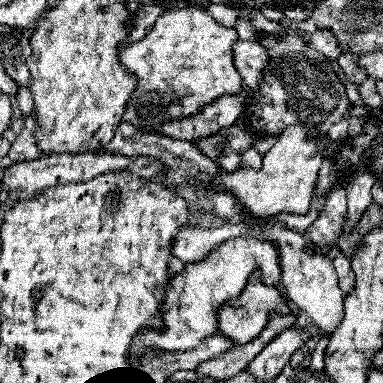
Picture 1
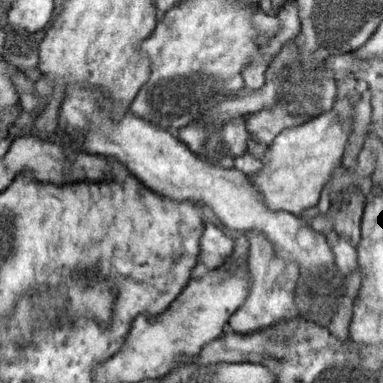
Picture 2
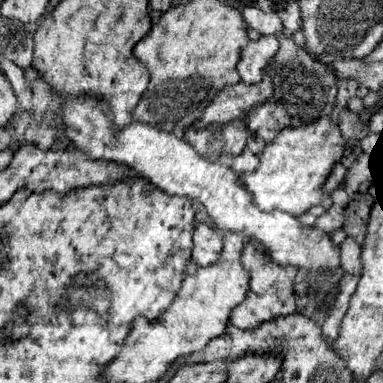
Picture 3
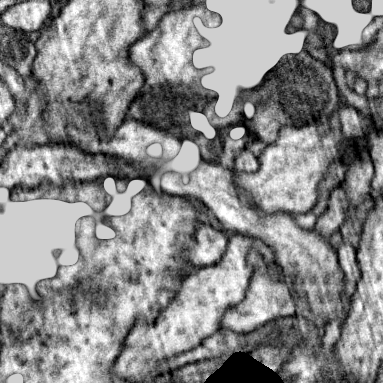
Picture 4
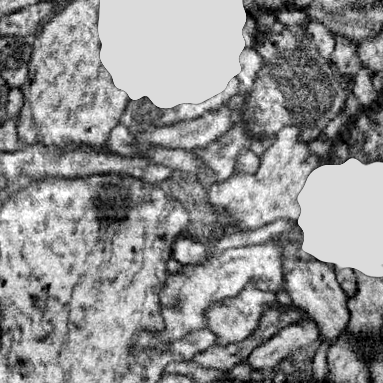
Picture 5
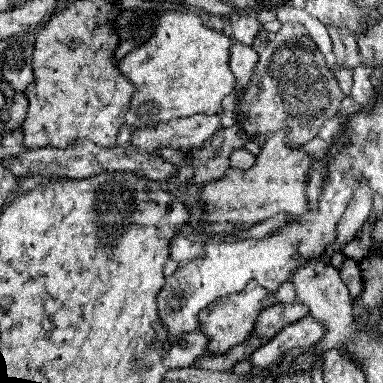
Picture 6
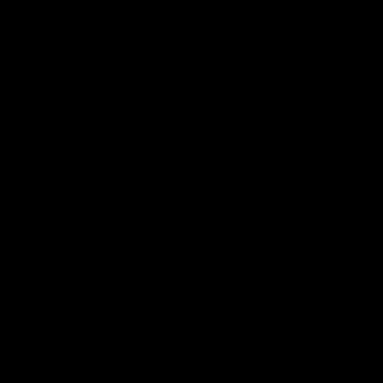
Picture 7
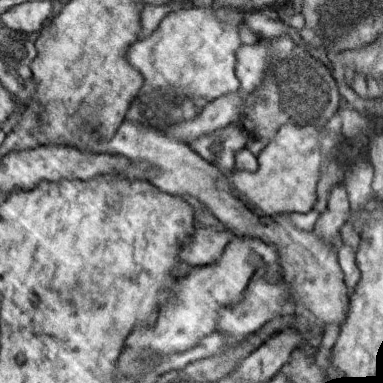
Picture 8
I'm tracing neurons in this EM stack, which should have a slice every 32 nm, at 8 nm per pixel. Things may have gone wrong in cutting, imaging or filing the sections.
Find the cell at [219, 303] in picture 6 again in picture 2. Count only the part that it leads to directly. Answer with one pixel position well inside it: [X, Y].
[272, 298]

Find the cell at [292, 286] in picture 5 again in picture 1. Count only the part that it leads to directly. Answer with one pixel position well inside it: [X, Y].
[310, 280]

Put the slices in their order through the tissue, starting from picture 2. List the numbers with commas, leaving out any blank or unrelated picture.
2, 3, 4, 8, 1, 5, 6

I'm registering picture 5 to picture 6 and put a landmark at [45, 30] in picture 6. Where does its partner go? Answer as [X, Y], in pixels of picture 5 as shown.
[44, 32]

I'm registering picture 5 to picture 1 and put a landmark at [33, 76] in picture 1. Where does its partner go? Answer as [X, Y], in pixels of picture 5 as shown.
[30, 77]

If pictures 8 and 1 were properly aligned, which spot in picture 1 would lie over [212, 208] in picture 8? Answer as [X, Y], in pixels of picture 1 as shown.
[210, 204]

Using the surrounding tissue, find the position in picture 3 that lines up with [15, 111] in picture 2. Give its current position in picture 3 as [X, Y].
[16, 113]

